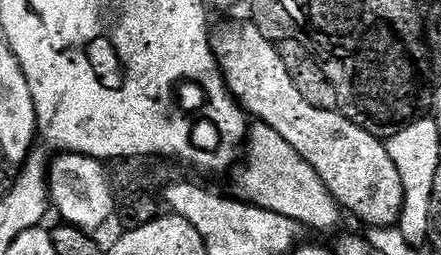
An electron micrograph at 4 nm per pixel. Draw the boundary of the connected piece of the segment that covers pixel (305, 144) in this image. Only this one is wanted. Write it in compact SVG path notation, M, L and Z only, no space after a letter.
M252 19L215 23L210 29L210 45L230 95L255 121L272 126L272 130L276 130L280 138L292 146L292 150L296 150L310 163L340 207L349 215L351 212L359 216L366 226L376 228L388 228L403 219L404 182L400 182L400 170L396 170L396 162L392 162L385 143L379 137L368 134L368 130L353 124L341 111L329 112L309 104L304 94L296 90L296 82L292 82L292 74L288 74L288 66L280 62L277 43L264 38Z

